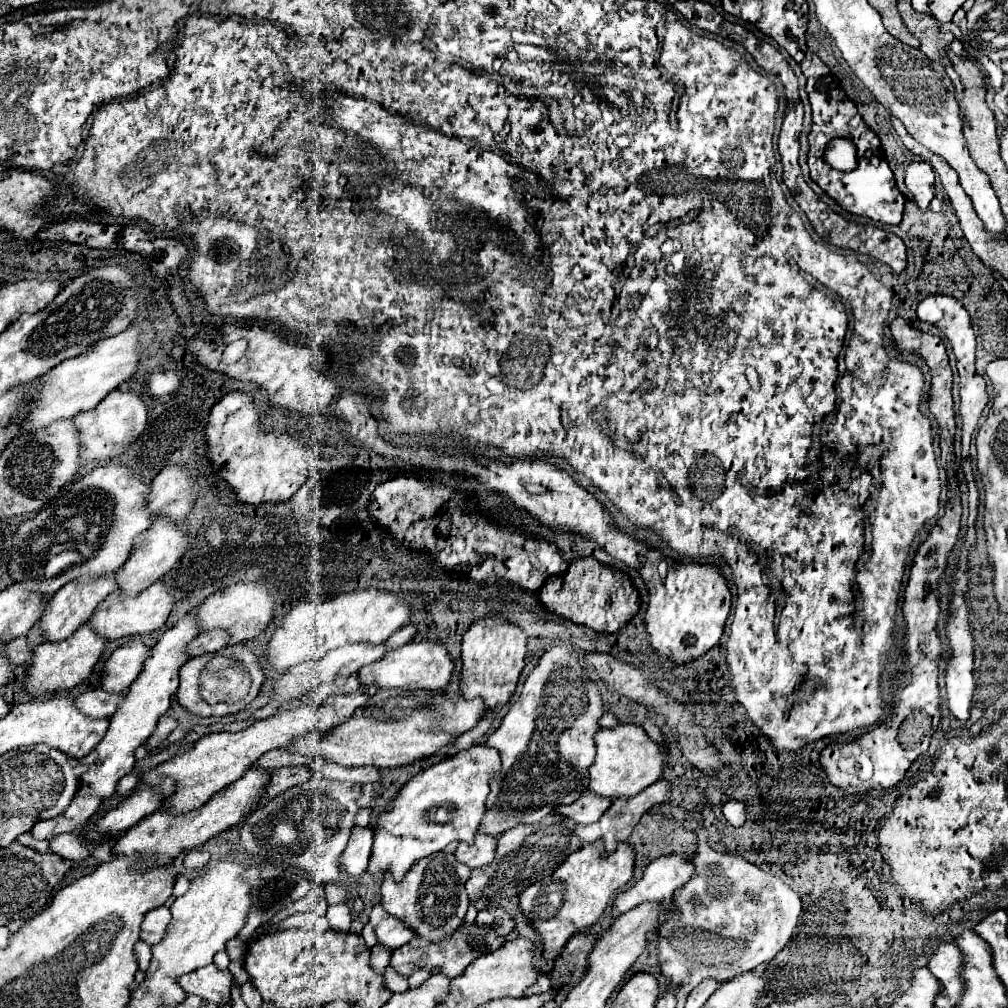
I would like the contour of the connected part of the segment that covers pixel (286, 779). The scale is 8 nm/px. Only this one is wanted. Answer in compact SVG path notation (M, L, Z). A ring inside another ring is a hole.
M287 766L287 768L281 768L273 774L269 786L267 786L267 792L263 794L263 798L273 798L281 792L285 792L287 788L295 786L295 784L301 784L301 782L307 782L307 778L311 776L311 770L309 766Z

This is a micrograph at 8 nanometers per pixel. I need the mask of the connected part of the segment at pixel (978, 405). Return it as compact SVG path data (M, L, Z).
M965 366L960 374L972 374L973 382L961 382L961 406L959 406L959 414L963 420L963 440L965 444L969 444L973 428L977 426L981 412L987 404L987 386L985 380L976 374L975 366Z

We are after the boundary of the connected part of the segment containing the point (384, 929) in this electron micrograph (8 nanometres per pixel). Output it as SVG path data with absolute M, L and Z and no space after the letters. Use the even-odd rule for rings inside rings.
M381 902L373 906L369 922L373 924L379 944L383 944L391 950L407 944L409 940L413 940L417 936L417 934L413 934L413 930L409 930L409 926L405 926L405 922L401 922L399 918L393 918L391 914L385 914L385 908L381 906Z

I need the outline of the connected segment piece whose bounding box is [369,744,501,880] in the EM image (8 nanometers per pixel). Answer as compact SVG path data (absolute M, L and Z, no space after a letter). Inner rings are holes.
M479 744L413 776L391 802L391 808L375 824L369 872L379 876L385 870L391 870L395 880L401 880L417 860L443 850L449 842L473 842L481 818L485 816L485 798L491 792L489 782L499 770L501 756L497 750Z

